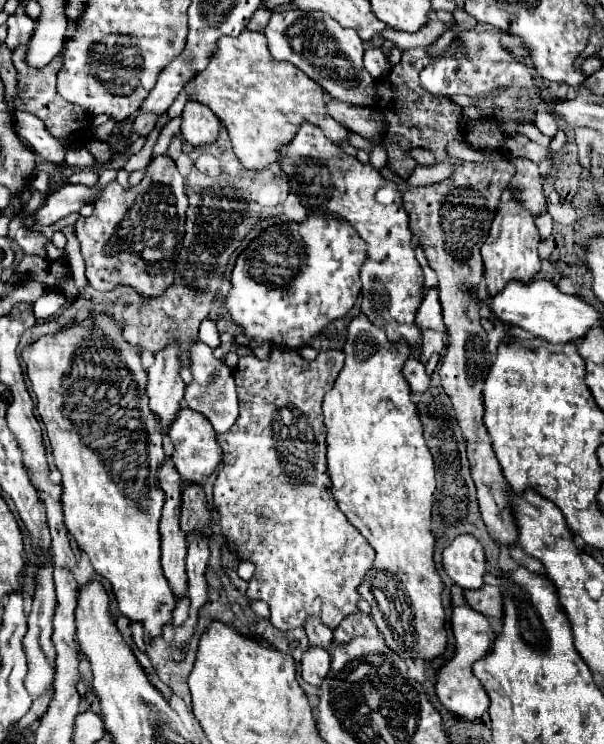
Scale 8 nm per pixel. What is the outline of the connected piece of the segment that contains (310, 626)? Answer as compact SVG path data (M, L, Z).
M310 617L310 621L306 621L304 625L310 645L320 645L320 647L328 647L332 641L332 631L326 629L322 625L322 621L318 621L318 617Z

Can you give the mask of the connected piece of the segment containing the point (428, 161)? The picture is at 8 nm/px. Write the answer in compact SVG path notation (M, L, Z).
M410 149L410 157L422 165L422 167L430 167L430 165L436 165L436 157L434 153L430 153L428 149Z

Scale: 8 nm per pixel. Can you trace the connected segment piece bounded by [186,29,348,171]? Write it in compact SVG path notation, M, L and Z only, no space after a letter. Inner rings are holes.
M244 29L238 37L222 37L218 43L218 53L212 55L210 65L188 83L186 91L192 101L200 101L208 105L216 113L216 117L226 125L230 141L232 141L232 149L246 169L262 171L278 163L280 149L294 139L296 131L300 129L304 121L318 125L324 131L324 135L336 145L342 145L348 141L348 129L342 123L338 123L334 117L330 117L330 113L326 111L324 89L316 81L306 77L298 67L290 65L288 61L274 59L268 51L264 33L252 33Z

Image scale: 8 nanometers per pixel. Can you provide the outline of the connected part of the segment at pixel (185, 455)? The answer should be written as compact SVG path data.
M180 409L178 417L174 419L170 431L168 431L172 443L174 443L174 453L172 461L176 471L180 473L182 481L194 481L196 485L204 485L206 479L216 471L216 467L222 463L222 449L216 443L216 433L212 425L206 421L206 417L200 417L192 409Z

